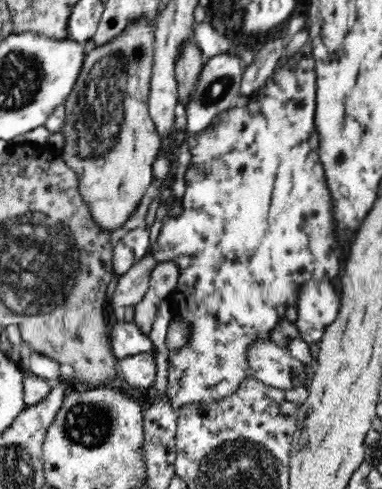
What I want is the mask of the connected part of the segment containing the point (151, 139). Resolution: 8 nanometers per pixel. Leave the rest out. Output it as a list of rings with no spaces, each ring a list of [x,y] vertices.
[[[154,22],[132,23],[124,34],[114,42],[94,48],[84,57],[84,62],[70,94],[66,95],[62,147],[59,150],[62,161],[78,179],[78,192],[85,202],[94,225],[110,235],[113,242],[124,233],[125,225],[146,196],[149,186],[154,183],[154,166],[161,148],[161,135],[149,113],[151,68],[153,61]]]

